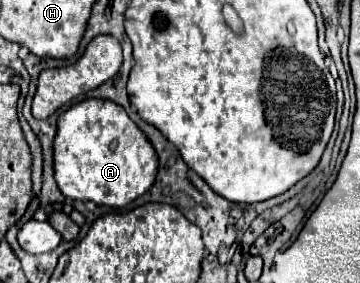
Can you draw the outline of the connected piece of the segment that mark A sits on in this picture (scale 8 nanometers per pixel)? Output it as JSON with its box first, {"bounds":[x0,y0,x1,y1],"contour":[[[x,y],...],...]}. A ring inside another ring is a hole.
{"bounds":[53,98,157,208],"contour":[[[89,98],[73,104],[59,116],[53,168],[55,182],[65,198],[121,208],[151,188],[157,176],[157,154],[119,104]]]}

